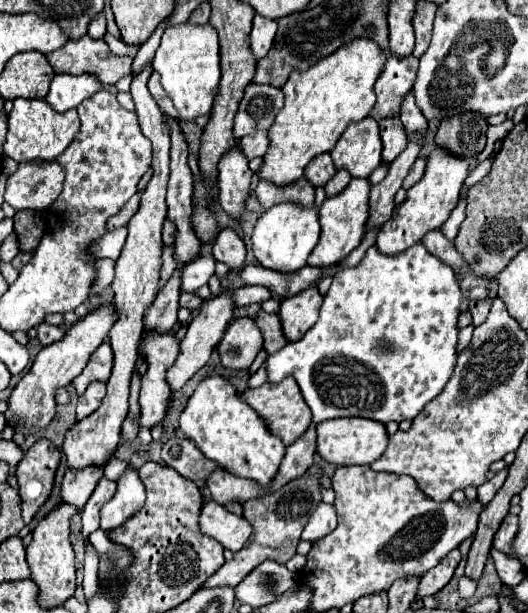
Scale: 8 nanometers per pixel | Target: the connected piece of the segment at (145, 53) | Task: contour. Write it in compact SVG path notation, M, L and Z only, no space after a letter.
M168 19L163 20L151 37L139 48L132 64L133 77L137 76L146 66L151 64L154 54L160 45L164 30L168 27Z

